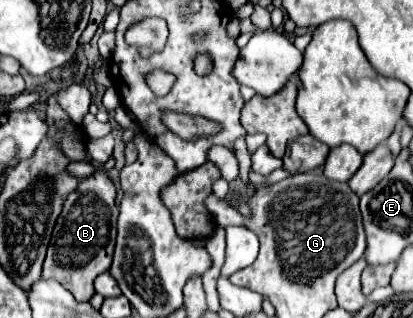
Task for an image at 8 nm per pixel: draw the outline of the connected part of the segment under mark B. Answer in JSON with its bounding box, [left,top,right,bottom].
[44,172,116,300]

